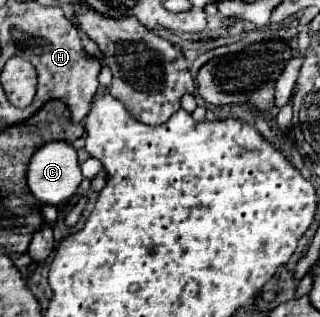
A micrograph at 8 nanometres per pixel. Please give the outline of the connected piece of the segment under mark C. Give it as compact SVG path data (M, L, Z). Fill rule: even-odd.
M50 141L34 153L34 159L28 167L28 187L30 193L44 205L62 205L66 203L80 187L82 173L76 159L76 149L64 141Z

